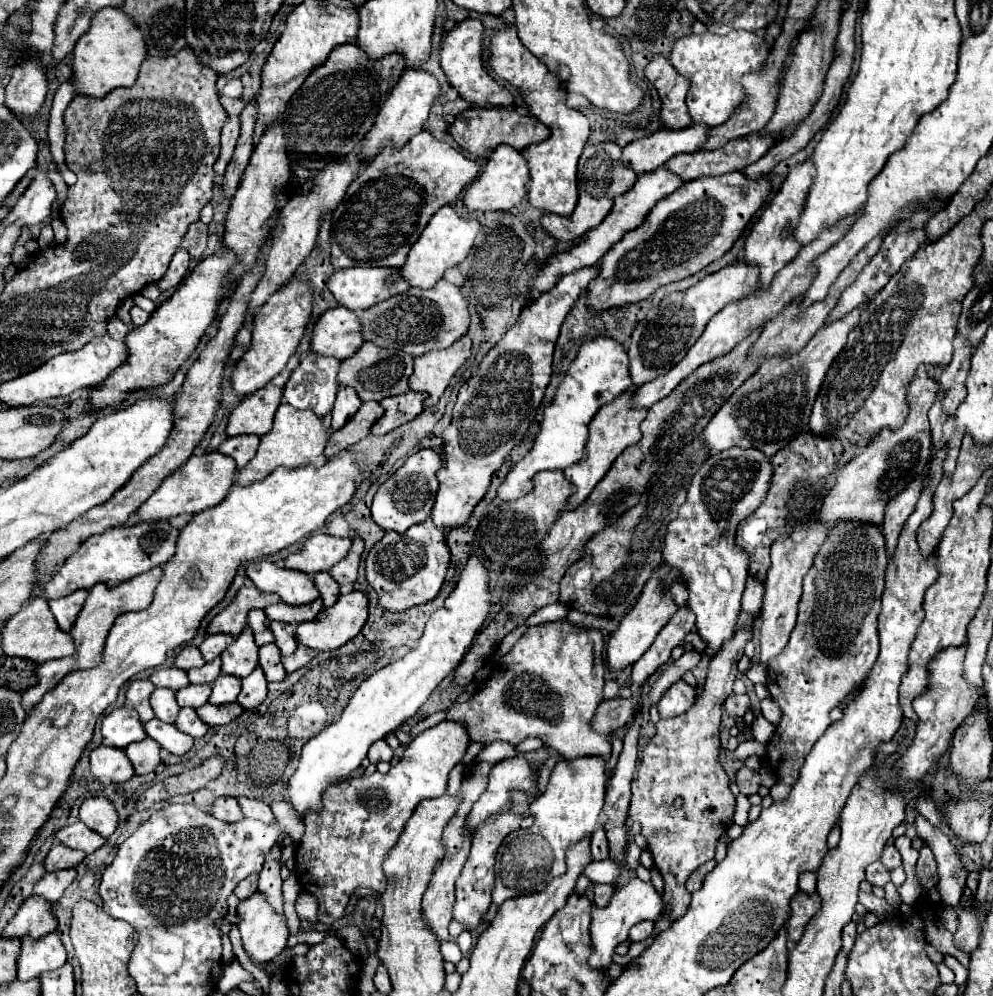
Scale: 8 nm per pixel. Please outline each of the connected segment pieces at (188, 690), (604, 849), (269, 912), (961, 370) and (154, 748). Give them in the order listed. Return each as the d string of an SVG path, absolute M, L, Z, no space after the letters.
M204 683L204 685L188 685L188 687L184 687L184 689L180 689L176 693L178 705L180 707L194 707L194 709L198 709L198 707L202 707L208 701L210 689L212 687L208 683Z
M602 827L592 833L592 857L594 857L594 861L608 859L608 839L606 839L606 831Z
M254 893L252 897L240 901L238 911L244 917L238 925L244 951L260 965L268 963L288 943L290 931L286 925L286 917L276 913L260 893Z
M964 345L962 349L956 349L952 361L938 371L940 393L944 395L942 405L948 415L954 415L956 407L964 401L964 381L970 371L970 359L972 359L972 347Z
M150 737L138 743L130 743L124 751L134 765L136 775L148 775L160 765L160 745Z

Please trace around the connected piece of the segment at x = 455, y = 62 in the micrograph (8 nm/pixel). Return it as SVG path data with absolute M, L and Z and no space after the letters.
M466 19L456 23L452 31L448 31L440 41L440 67L444 75L448 77L450 85L460 93L462 99L466 99L470 105L476 107L504 107L512 109L512 95L500 87L484 69L482 65L482 23L478 19Z

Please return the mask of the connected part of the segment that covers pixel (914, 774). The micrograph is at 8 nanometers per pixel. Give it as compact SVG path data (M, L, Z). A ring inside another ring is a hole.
M966 645L948 647L948 651L940 651L940 655L930 663L928 683L932 683L932 691L928 691L928 695L920 695L920 699L912 703L920 719L916 737L910 749L904 753L904 757L896 761L896 769L902 777L908 779L924 777L930 771L930 767L938 761L938 757L948 749L958 725L962 725L964 719L976 709L976 691L972 691L972 687L964 683L964 651Z

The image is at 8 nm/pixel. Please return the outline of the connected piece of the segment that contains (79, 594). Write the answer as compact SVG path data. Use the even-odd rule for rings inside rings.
M74 591L72 595L48 601L50 609L52 609L52 613L54 613L54 617L56 617L56 621L58 621L62 631L72 629L72 623L76 621L76 615L80 613L86 597L88 597L88 591Z

